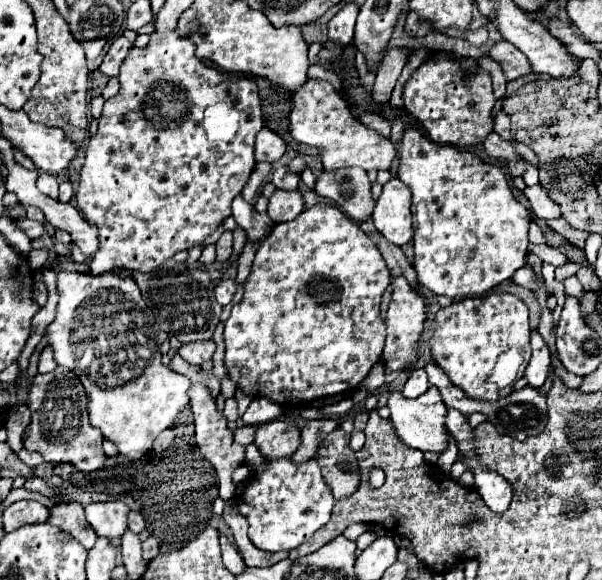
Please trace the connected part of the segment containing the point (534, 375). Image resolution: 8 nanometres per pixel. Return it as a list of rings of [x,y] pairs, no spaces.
[[[537,329],[531,331],[531,345],[533,345],[533,355],[527,363],[523,377],[527,379],[529,387],[541,387],[547,379],[547,369],[549,369],[549,363],[551,363],[551,351],[545,345],[545,341],[541,339]]]

